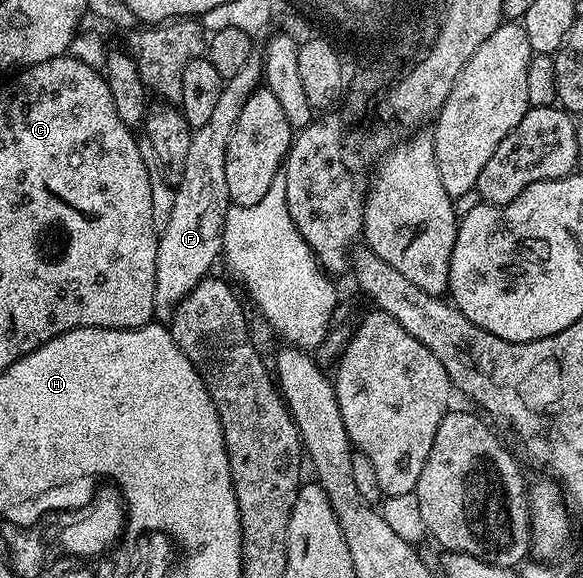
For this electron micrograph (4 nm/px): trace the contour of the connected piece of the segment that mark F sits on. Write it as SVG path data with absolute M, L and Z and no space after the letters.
M253 53L222 85L219 100L212 116L203 128L193 130L191 149L187 151L187 164L183 167L183 180L175 188L171 216L167 228L159 234L155 256L155 300L153 313L156 321L168 323L173 309L205 278L210 277L213 261L218 261L223 250L225 217L231 205L227 192L227 140L239 120L243 104L262 85L263 58Z

